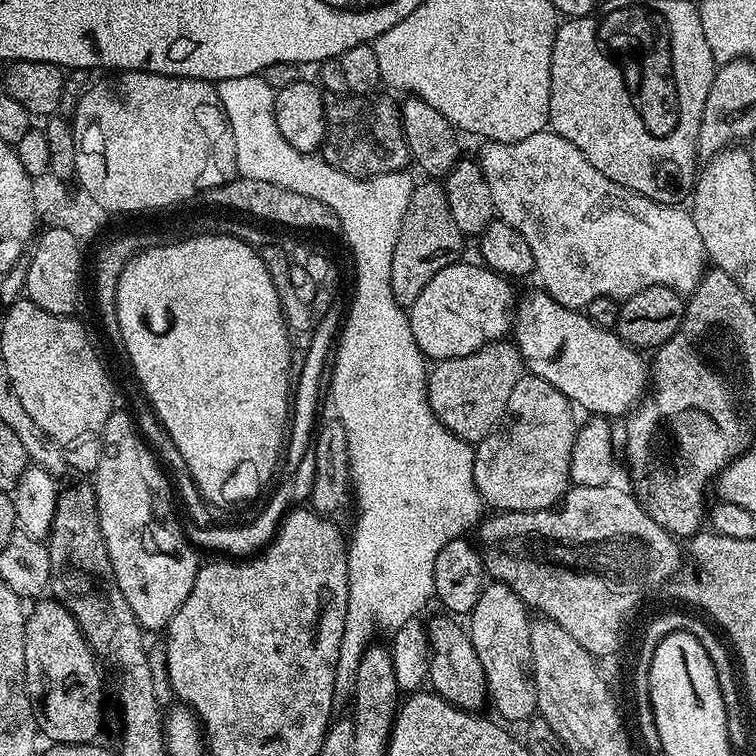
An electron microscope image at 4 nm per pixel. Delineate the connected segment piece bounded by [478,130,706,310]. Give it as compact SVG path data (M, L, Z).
M551 130L530 134L530 138L522 138L518 142L510 142L509 144L490 140L483 146L485 148L481 150L480 156L478 155L478 163L486 178L486 186L490 186L490 198L494 202L496 216L506 221L510 226L514 226L514 230L518 230L518 234L522 234L522 238L526 238L526 243L534 253L535 275L540 276L541 282L544 283L541 284L543 291L547 292L550 298L554 298L554 302L567 308L584 310L587 309L590 302L594 302L594 298L599 296L609 296L611 300L623 302L628 297L638 294L638 290L646 290L650 286L664 284L675 292L691 294L700 285L700 279L704 277L706 271L706 257L702 246L702 234L698 234L698 226L694 226L691 211L684 209L683 212L680 209L683 207L680 206L656 204L650 198L618 186L618 182L606 178L606 174L602 174L602 170L594 170L594 166L590 166L590 162L586 158L586 154L582 154L582 150L578 150L578 146L574 146L574 142L566 142L566 138L562 138Z

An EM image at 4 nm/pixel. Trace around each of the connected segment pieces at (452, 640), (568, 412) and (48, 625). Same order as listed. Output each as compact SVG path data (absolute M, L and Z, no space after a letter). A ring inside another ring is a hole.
M439 614L432 621L427 621L428 643L430 655L428 657L427 683L431 691L441 696L459 708L480 710L489 699L486 674L483 673L482 663L478 653L471 644L469 633L455 624L453 617L448 614Z
M525 374L518 382L514 382L502 423L475 445L474 482L478 486L481 501L487 507L489 504L492 510L502 512L537 512L553 507L564 499L570 487L568 475L578 427L578 420L572 417L572 412L573 405L557 388L550 386L550 382L531 374Z
M44 598L33 603L24 621L26 634L26 666L24 687L38 713L38 728L58 744L90 744L97 739L100 723L104 720L104 684L100 681L98 657L84 640L78 622L55 598Z

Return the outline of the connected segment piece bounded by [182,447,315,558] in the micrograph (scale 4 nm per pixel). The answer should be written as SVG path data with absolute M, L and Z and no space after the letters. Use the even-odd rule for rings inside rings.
M308 447L304 456L302 456L302 460L300 460L300 464L298 464L294 471L291 471L289 475L291 478L279 486L268 504L252 522L242 526L220 526L220 524L202 526L188 518L183 521L183 535L187 538L188 542L198 550L210 550L212 554L221 554L230 558L246 558L261 551L267 545L268 541L275 536L280 521L291 509L291 506L295 502L308 500L310 490L313 489L314 465L314 450L312 447Z

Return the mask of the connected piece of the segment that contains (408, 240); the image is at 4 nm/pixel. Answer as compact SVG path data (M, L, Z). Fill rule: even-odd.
M440 182L417 183L410 194L406 214L402 214L402 226L398 230L398 242L390 258L390 286L394 302L405 310L418 302L418 294L446 266L461 259L460 251L464 248L466 237L458 230L454 217L450 215L450 202L446 202L444 185Z

